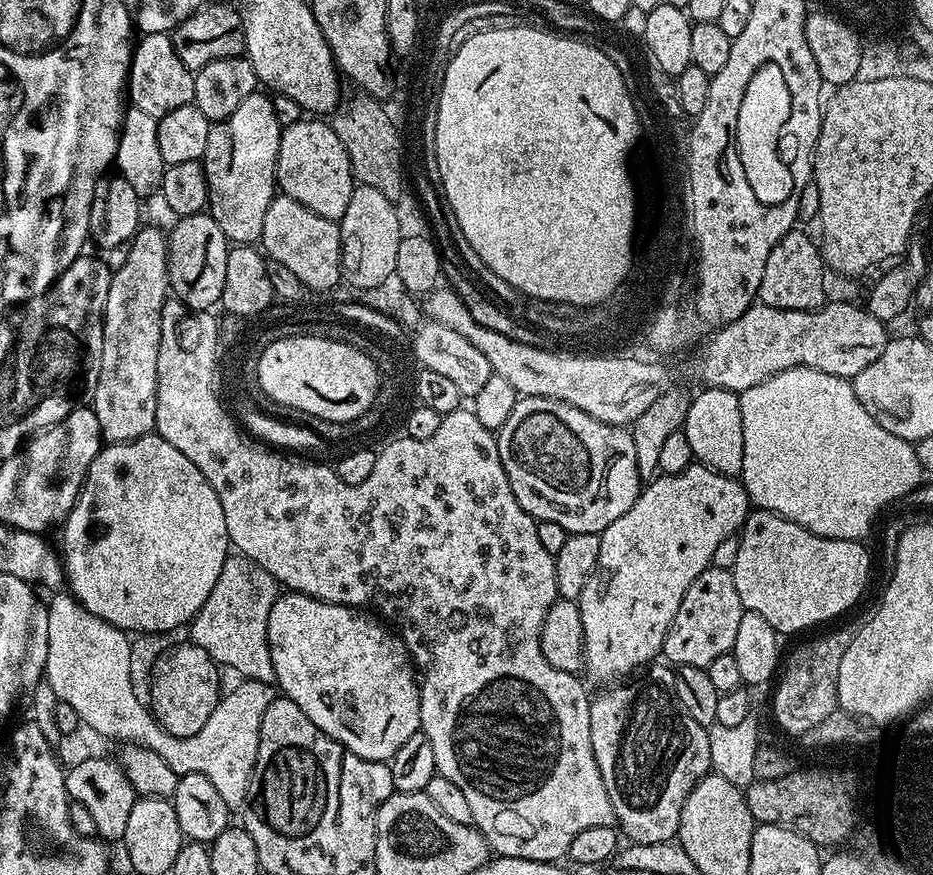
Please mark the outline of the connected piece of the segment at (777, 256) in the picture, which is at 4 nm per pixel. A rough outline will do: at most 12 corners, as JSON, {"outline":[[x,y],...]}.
{"outline":[[804,230],[787,232],[762,270],[759,303],[826,302],[826,260]]}

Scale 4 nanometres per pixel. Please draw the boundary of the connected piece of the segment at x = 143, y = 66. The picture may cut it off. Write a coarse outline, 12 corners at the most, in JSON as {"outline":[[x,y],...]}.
{"outline":[[169,33],[135,41],[131,107],[160,120],[193,103],[193,69]]}

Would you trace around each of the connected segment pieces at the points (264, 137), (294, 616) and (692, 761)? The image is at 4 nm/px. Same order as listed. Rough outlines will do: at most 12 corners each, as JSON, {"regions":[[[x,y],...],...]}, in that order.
{"regions":[[[257,90],[215,121],[207,211],[233,245],[263,237],[281,131]],[[285,591],[275,683],[318,730],[388,762],[421,731],[404,641]],[[653,663],[591,697],[619,831],[676,836],[709,729]]]}

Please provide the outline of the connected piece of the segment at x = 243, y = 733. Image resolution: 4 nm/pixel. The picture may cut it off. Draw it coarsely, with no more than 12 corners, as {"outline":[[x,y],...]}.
{"outline":[[67,591],[44,674],[85,729],[248,803],[273,685],[241,679],[199,736],[134,694],[129,633]]}

